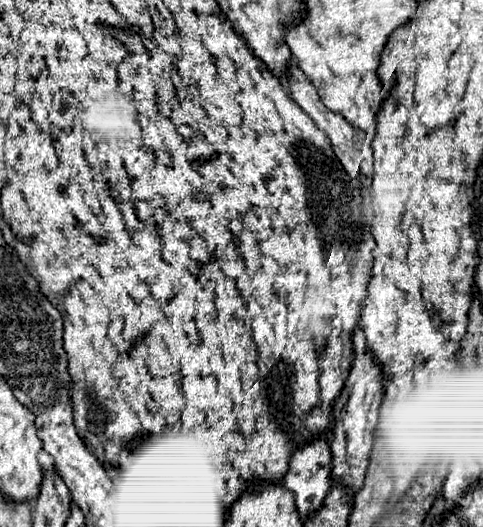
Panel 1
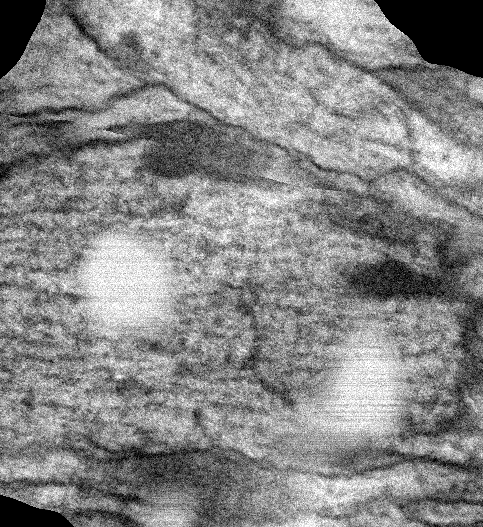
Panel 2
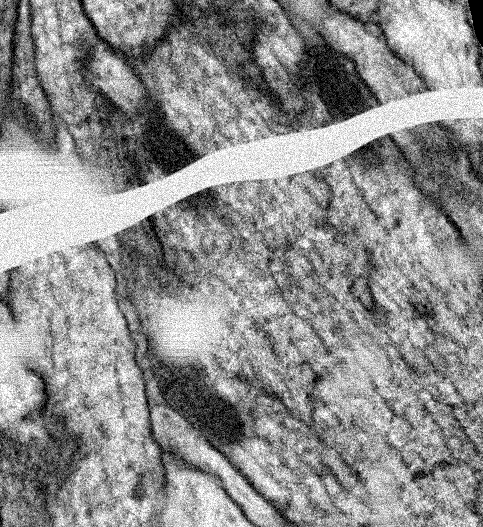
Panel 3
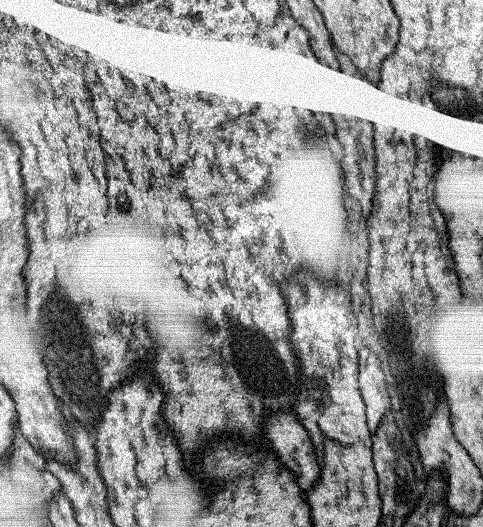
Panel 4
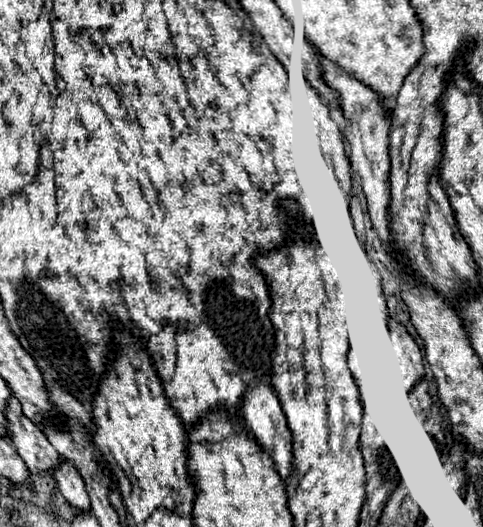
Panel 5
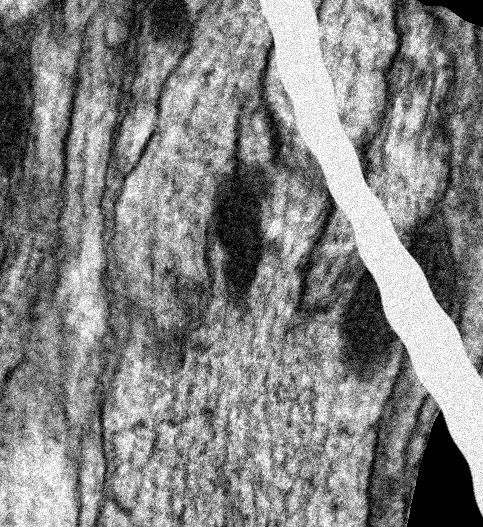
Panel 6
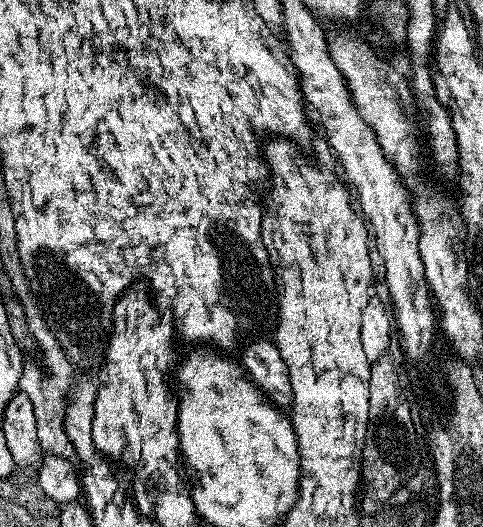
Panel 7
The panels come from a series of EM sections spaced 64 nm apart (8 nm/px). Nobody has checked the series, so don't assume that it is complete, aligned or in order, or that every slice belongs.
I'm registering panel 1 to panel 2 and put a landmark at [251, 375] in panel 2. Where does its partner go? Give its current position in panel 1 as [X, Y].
[140, 309]

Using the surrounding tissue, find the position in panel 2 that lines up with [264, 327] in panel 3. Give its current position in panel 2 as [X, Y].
[206, 248]

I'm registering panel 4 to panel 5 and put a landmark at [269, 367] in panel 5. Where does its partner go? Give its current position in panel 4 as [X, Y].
[285, 388]

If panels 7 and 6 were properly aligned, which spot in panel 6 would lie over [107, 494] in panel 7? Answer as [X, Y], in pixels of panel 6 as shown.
[457, 119]

